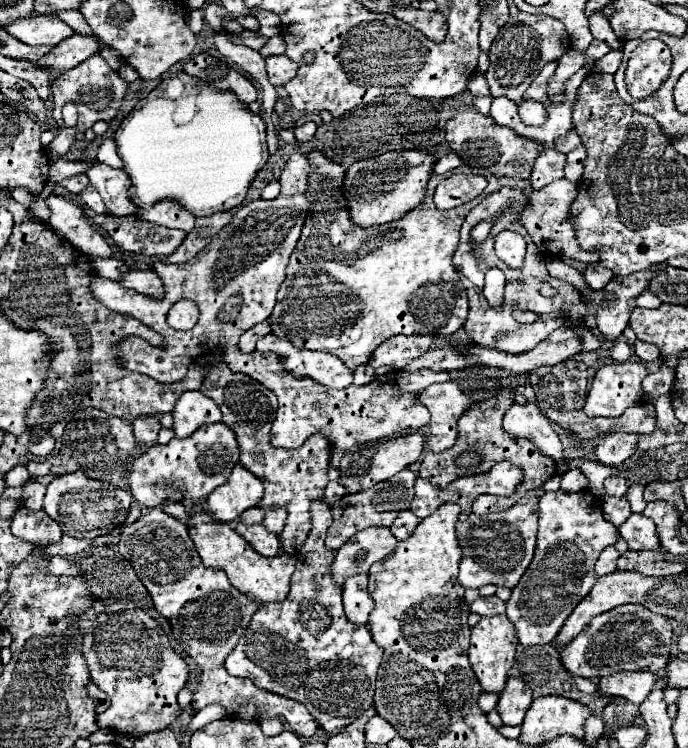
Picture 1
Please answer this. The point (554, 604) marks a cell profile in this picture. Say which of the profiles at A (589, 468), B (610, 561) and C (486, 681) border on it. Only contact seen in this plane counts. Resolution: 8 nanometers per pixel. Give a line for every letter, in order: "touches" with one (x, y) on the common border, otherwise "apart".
A: touches (595, 496)
B: touches (596, 560)
C: touches (514, 627)

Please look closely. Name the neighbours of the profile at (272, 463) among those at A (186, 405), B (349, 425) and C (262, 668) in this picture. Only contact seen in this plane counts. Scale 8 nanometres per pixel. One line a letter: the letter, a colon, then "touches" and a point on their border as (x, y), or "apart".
A: touches (214, 402)
B: touches (276, 411)
C: touches (310, 524)

